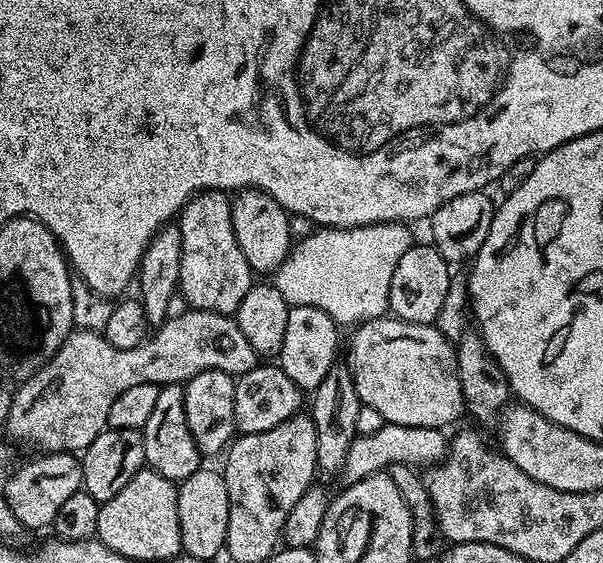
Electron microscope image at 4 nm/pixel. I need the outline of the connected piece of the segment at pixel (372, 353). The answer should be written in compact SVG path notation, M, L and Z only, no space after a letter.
M382 317L379 319L368 319L366 323L360 324L356 328L357 331L353 335L353 340L349 343L349 359L347 358L347 366L349 372L351 373L351 377L355 383L355 389L359 393L359 397L361 398L362 404L366 407L370 407L371 409L379 409L379 413L383 413L383 417L385 418L386 423L394 423L395 425L407 425L408 427L435 427L438 429L448 428L448 423L453 423L456 421L460 415L463 415L465 411L465 398L463 397L463 393L461 392L461 382L459 381L459 373L457 372L457 352L455 350L454 344L451 342L451 339L448 339L447 336L444 335L443 332L440 331L440 326L430 325L428 323L408 323L407 321L403 321L402 319L398 319L396 317Z

